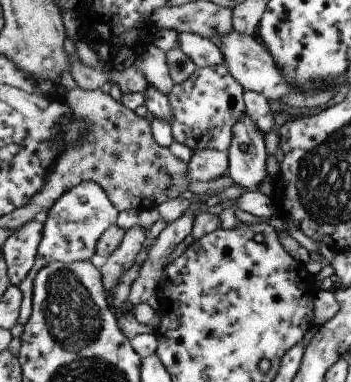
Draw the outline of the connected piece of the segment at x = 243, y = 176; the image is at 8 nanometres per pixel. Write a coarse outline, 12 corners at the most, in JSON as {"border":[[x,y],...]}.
{"border":[[234,125],[228,174],[248,192],[268,177],[266,133]]}

